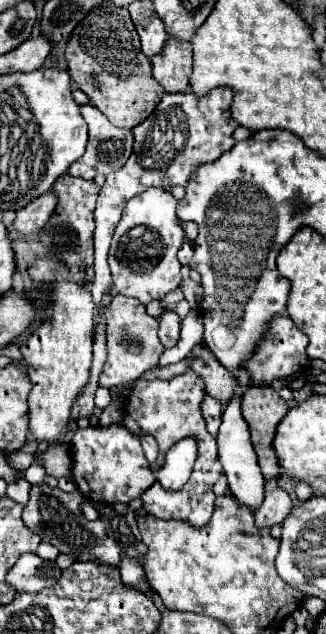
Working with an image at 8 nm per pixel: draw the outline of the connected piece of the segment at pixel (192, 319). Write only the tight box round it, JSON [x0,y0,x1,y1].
[158,309,202,365]

